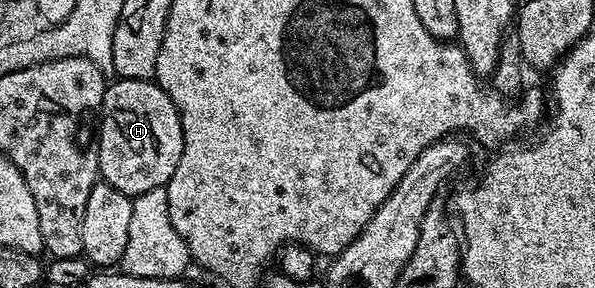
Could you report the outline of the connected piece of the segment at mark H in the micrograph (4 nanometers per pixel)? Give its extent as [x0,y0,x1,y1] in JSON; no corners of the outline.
[96,78,184,197]

